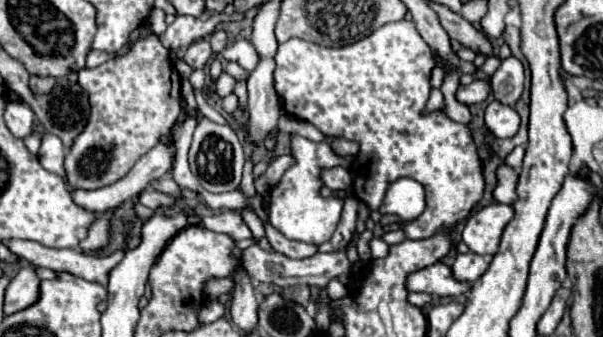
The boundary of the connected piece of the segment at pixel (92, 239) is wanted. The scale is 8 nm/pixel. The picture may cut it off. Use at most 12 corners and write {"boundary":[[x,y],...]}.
{"boundary":[[111,212],[99,214],[79,244],[85,252],[107,244]]}

